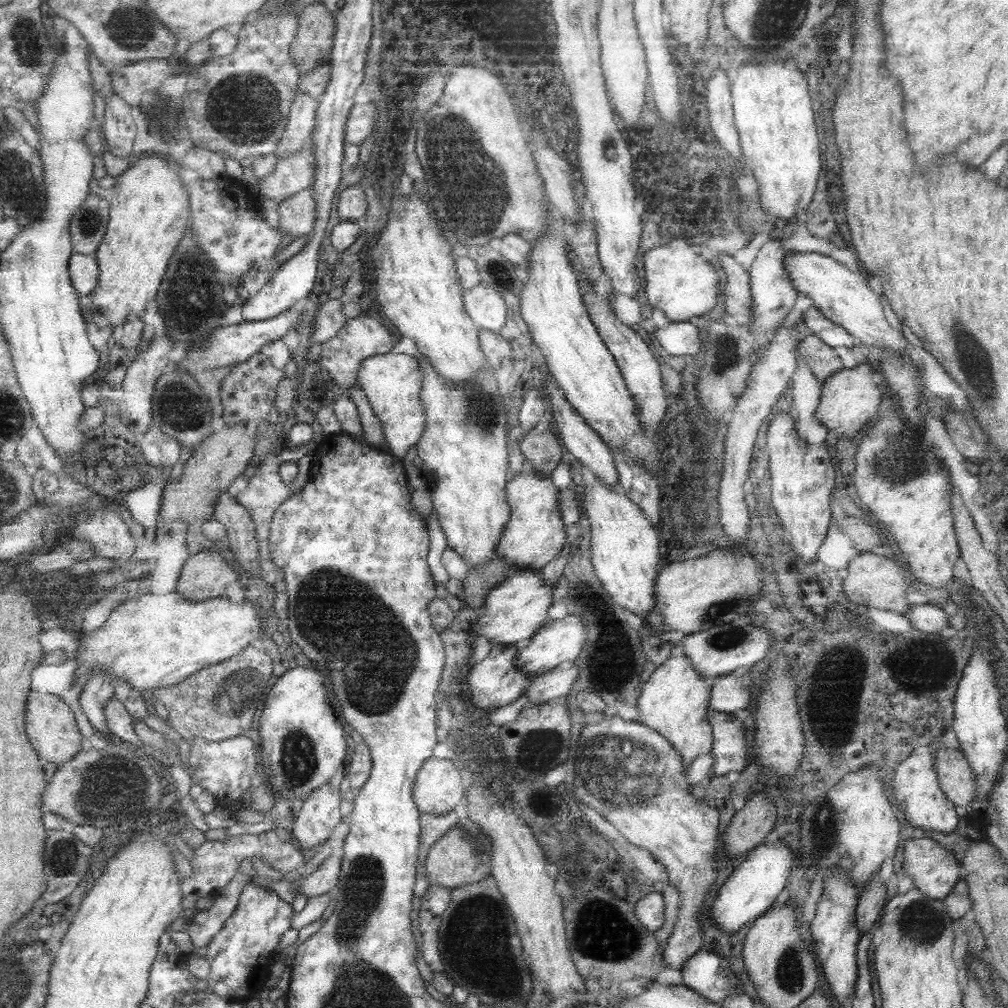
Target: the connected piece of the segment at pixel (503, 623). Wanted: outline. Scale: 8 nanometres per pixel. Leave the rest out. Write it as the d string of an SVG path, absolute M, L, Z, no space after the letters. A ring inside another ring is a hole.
M516 571L496 585L486 595L483 613L476 623L471 624L471 635L484 636L495 644L512 645L524 648L532 640L535 632L543 624L550 622L549 608L552 604L554 585L546 585L542 580L542 571Z

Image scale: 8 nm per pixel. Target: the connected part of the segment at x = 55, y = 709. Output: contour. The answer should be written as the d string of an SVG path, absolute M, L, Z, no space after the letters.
M32 691L29 698L27 728L30 740L45 763L61 766L71 762L82 752L84 736L80 732L72 705L57 694Z

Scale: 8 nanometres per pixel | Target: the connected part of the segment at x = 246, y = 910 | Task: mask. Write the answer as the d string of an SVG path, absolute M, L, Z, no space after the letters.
M249 882L232 916L203 950L211 965L211 974L207 978L209 990L242 1003L259 997L268 987L271 967L278 961L276 950L280 948L284 934L293 928L296 915L295 907L276 892Z

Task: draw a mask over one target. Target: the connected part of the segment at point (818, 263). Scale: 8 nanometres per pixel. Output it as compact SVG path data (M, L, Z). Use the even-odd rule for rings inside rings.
M788 252L784 261L786 273L794 281L794 289L810 298L814 305L806 308L801 316L812 335L832 349L844 346L858 350L861 346L874 346L882 352L892 351L909 357L906 341L884 315L883 295L877 296L872 291L869 277L864 273L850 271L832 257L815 252Z

